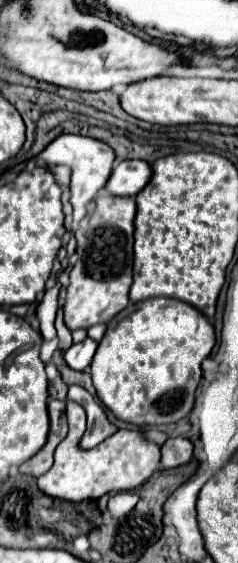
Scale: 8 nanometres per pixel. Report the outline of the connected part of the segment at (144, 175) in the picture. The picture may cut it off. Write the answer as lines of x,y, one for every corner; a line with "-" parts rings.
121,161
107,181
107,189
119,197
135,197
151,179
151,165
147,161

